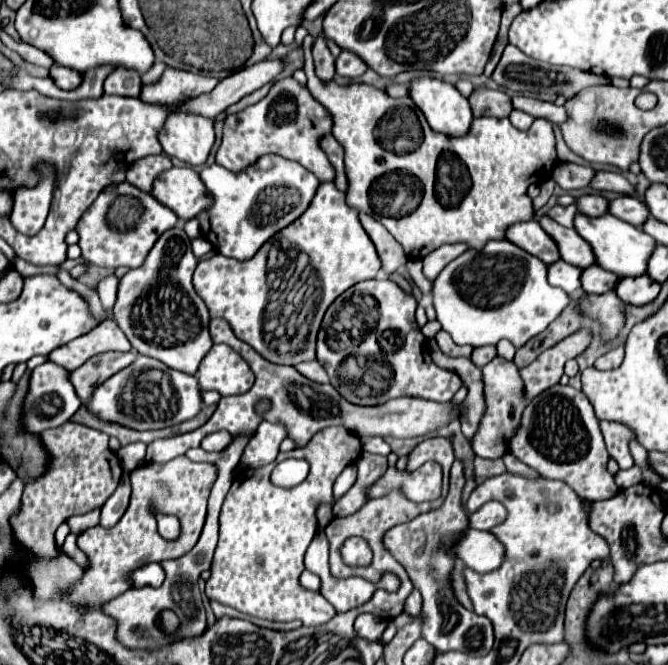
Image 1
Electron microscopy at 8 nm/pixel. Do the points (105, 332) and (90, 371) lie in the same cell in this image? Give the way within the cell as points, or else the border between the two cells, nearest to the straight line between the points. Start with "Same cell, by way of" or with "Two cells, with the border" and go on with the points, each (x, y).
Two cells, with the border (71, 372), (74, 369), (80, 368), (86, 361), (91, 360), (92, 357), (99, 356), (100, 353), (128, 352), (133, 350)

